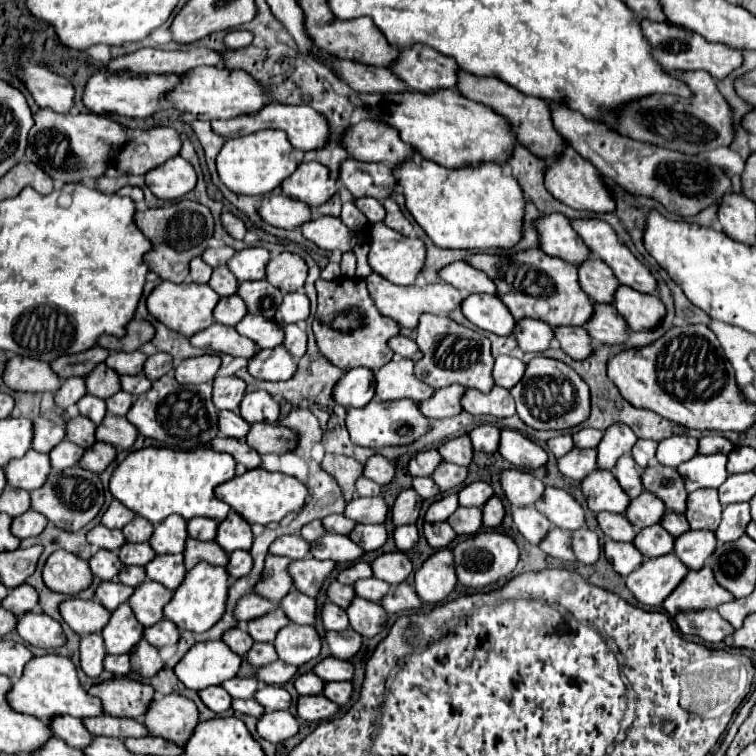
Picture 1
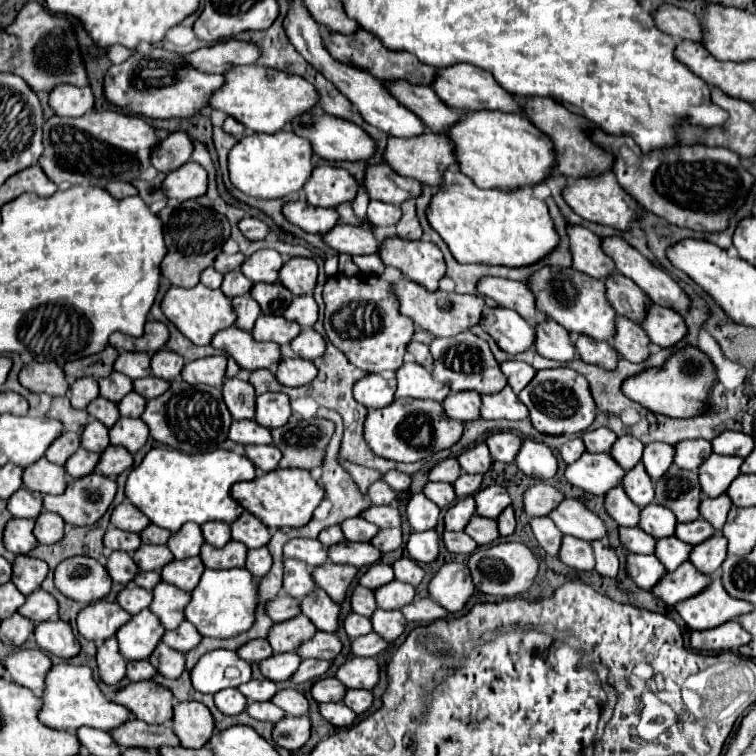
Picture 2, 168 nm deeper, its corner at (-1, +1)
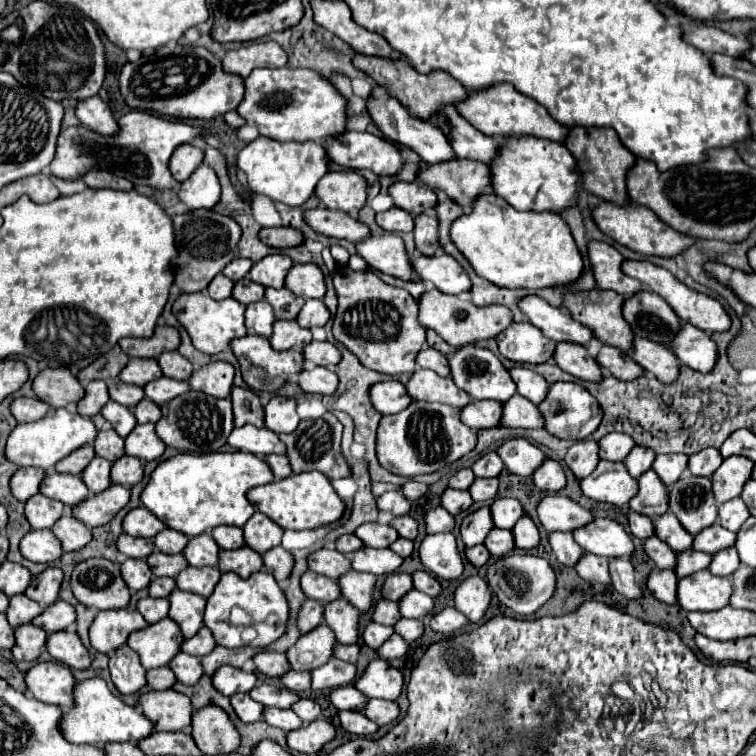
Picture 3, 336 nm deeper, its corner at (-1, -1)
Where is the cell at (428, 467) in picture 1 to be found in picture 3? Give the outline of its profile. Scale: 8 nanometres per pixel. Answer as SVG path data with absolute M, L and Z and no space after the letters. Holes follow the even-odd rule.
M464 468L464 470L458 470L452 478L450 478L450 488L456 488L456 490L468 490L470 484L476 480L474 472L470 468Z

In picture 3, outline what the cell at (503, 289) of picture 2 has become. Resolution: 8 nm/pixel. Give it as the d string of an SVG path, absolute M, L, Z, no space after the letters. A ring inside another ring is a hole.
M526 296L520 300L518 306L526 314L528 322L540 328L554 342L574 342L586 346L590 340L596 338L596 334L588 326L574 322L570 314L552 308L538 296Z

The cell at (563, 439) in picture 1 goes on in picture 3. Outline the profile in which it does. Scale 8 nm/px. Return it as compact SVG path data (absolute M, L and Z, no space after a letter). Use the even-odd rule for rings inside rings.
M592 440L576 442L576 444L568 450L564 462L566 462L566 466L574 472L574 476L582 480L582 478L590 476L590 472L594 472L594 468L598 466L598 462L600 462L598 450L600 450L598 442L592 442Z

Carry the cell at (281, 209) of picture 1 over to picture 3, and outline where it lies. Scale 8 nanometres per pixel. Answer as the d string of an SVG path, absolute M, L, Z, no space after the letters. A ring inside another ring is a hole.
M316 208L306 212L306 222L320 234L332 238L344 238L352 244L358 244L362 238L370 236L370 228L364 222L352 218L348 212Z

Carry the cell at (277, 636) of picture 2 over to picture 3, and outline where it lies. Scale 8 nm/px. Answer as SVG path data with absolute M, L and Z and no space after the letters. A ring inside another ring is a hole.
M320 624L318 628L314 628L312 632L304 634L286 654L288 654L288 662L292 666L292 670L308 670L312 672L314 668L320 668L322 664L326 664L332 654L334 654L334 646L336 646L336 636L334 632L326 626ZM310 652L310 662L302 660L302 656Z

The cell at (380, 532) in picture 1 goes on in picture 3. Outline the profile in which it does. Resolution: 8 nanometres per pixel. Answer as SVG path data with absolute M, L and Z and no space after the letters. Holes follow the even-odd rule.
M398 538L390 548L392 548L396 554L400 554L402 558L408 558L408 556L412 554L412 550L414 550L414 542L410 542L410 540L406 540L406 538Z

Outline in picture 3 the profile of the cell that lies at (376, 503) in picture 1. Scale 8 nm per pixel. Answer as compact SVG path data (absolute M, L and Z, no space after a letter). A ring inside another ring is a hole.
M398 516L398 518L394 518L392 526L398 530L398 534L402 538L414 540L418 536L418 522L412 516Z

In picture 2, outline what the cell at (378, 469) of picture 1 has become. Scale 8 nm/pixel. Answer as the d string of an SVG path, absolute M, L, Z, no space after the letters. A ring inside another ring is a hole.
M388 470L388 472L382 476L382 480L384 480L390 488L394 488L396 492L408 490L408 486L410 486L410 476L408 476L408 474L402 474L402 472L398 472L398 470Z

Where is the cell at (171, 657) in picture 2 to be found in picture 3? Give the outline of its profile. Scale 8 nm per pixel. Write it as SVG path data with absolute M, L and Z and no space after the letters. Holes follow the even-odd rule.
M180 652L178 656L174 656L168 666L174 670L174 674L178 676L178 680L180 680L182 684L194 686L194 684L198 684L198 680L204 676L200 658L194 658L194 656L184 654L184 652Z

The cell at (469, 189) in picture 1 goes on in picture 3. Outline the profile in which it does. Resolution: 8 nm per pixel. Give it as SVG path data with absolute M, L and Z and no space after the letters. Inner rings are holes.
M496 194L480 196L474 202L472 210L452 224L450 234L452 234L454 244L460 248L460 252L474 266L476 274L500 288L536 290L536 288L548 288L548 286L550 288L564 286L564 284L576 282L584 270L580 250L570 234L568 224L560 216L554 216L554 212L540 212L540 214L538 212L518 212Z

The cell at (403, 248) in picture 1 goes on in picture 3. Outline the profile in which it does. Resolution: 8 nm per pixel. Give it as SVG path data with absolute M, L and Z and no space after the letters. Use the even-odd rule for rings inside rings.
M448 254L414 258L412 266L422 280L432 282L438 290L446 294L462 294L462 292L470 292L472 288L466 270Z

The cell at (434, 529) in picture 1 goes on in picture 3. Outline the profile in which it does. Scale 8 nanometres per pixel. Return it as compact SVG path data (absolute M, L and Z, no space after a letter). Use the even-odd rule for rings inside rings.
M474 546L474 548L468 548L466 550L466 558L474 564L474 566L484 566L488 560L490 560L490 552L488 552L488 548L486 546Z

